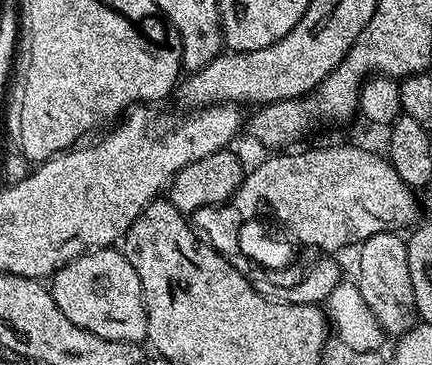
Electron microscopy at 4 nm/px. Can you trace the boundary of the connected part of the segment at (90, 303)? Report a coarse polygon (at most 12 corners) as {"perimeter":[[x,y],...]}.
{"perimeter":[[121,249],[79,254],[48,289],[76,328],[146,342],[140,276]]}

